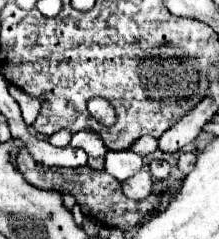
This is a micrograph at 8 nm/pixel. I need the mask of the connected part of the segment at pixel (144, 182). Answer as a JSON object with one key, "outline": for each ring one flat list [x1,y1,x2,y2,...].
{"outline":[[141,169,139,173,135,173,133,177,129,177,127,181,121,181,121,189,123,193,129,197,129,199,145,199,149,193,151,193,151,175,149,171]]}

